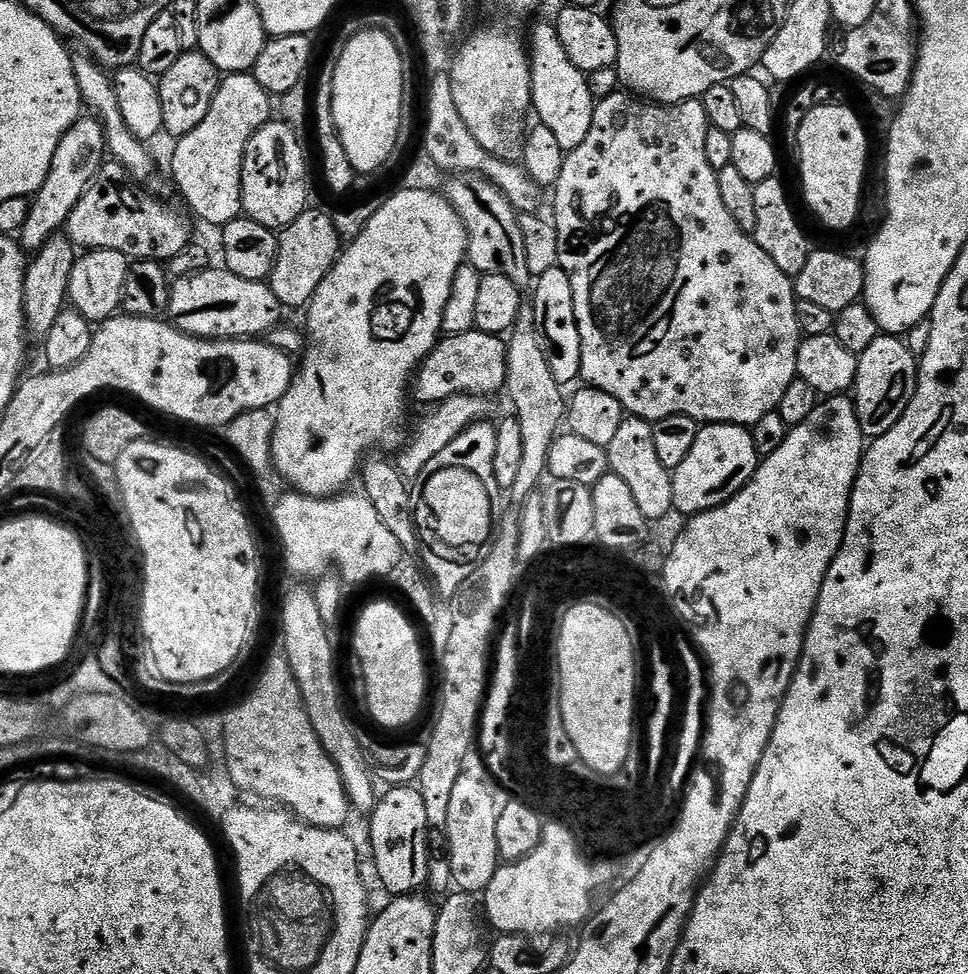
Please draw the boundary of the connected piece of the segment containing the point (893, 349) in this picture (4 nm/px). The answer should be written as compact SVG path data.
M882 334L866 346L866 350L858 357L858 374L854 389L854 403L858 426L865 437L875 438L886 434L906 414L906 406L916 393L920 366L918 357L908 348L907 339L899 336Z

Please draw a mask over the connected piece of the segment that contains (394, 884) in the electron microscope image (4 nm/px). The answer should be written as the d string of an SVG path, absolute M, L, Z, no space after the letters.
M392 786L388 793L381 795L376 802L376 809L370 813L370 840L373 842L374 863L378 866L379 877L382 878L387 890L394 897L411 896L419 893L428 883L428 820L426 805L419 787Z

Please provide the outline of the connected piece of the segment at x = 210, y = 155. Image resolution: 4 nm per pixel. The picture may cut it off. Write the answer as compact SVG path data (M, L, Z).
M234 72L221 79L218 90L214 94L214 102L210 102L210 111L206 114L206 118L202 118L202 123L194 126L190 134L179 137L174 162L170 169L170 175L176 179L185 202L192 207L192 212L198 219L217 226L241 219L242 162L246 154L246 146L250 138L254 138L256 131L273 119L273 116L273 97L269 96L268 91L257 82L255 76L246 72Z

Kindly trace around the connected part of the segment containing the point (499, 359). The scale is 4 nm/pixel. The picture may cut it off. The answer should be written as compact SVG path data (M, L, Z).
M470 331L462 334L448 334L430 350L430 354L416 369L415 377L410 385L410 396L413 401L427 406L441 404L451 396L483 396L492 398L495 392L505 391L504 383L508 377L508 346L501 337L485 332Z

